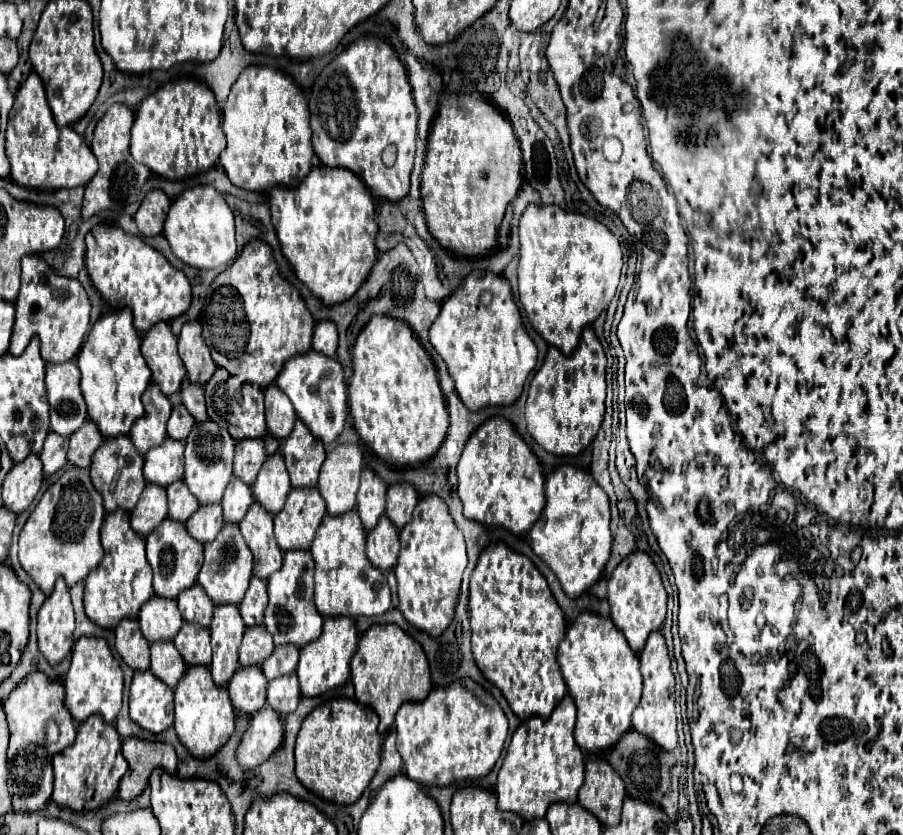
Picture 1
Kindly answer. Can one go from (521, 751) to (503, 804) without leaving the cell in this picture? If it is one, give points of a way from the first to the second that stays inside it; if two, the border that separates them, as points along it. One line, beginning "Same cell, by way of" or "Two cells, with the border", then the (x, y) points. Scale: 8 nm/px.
Same cell, by way of (504, 775)

